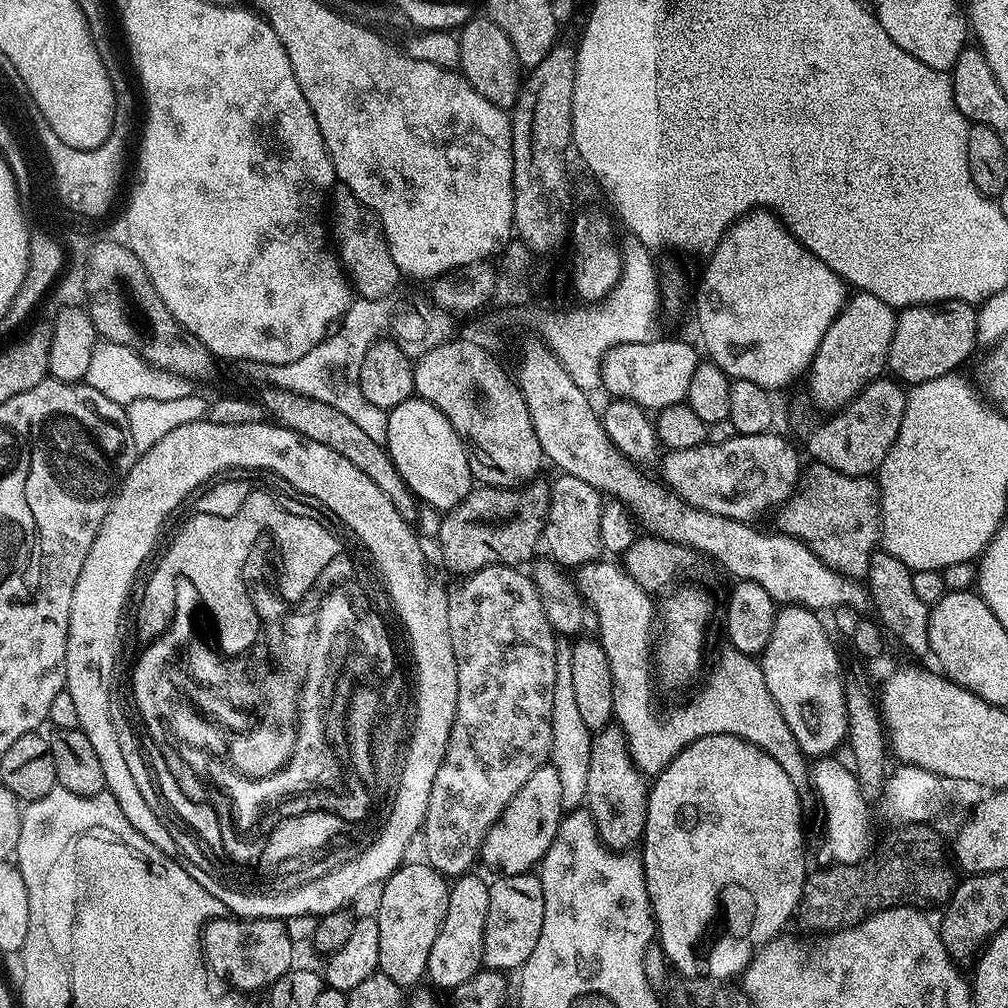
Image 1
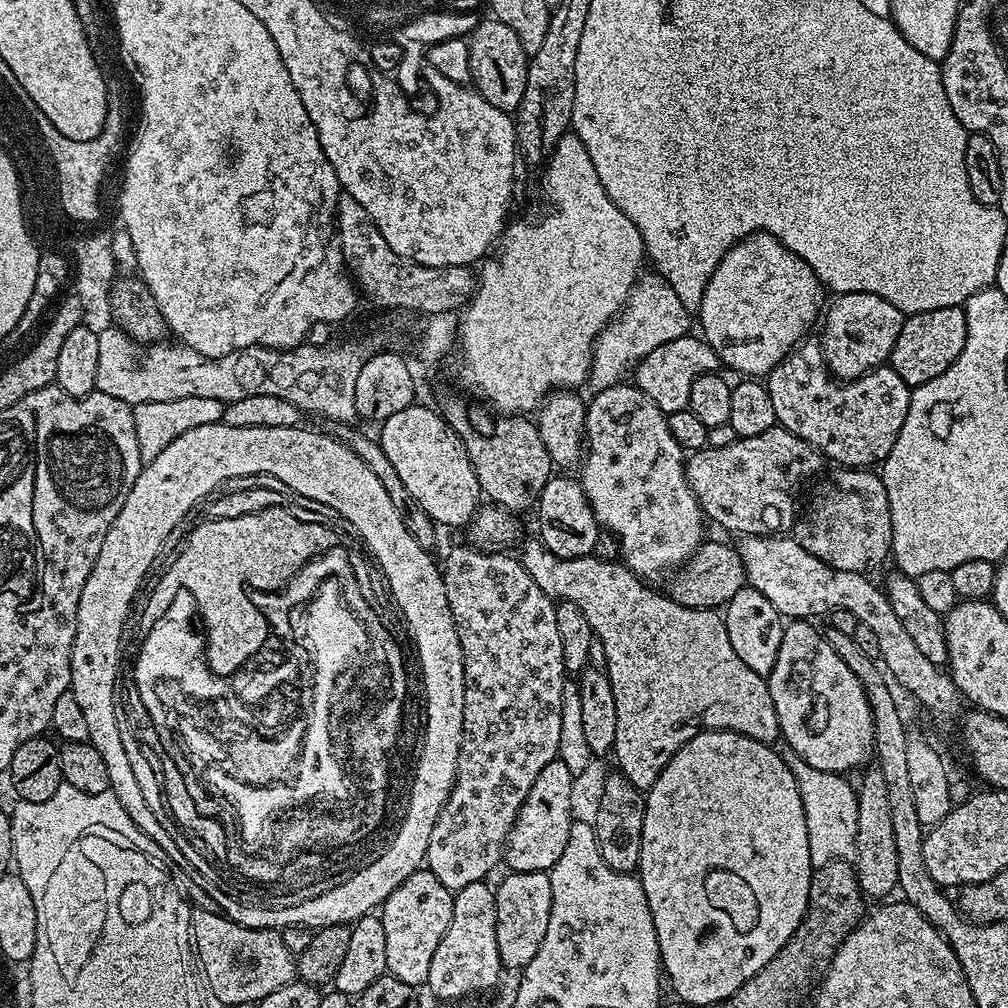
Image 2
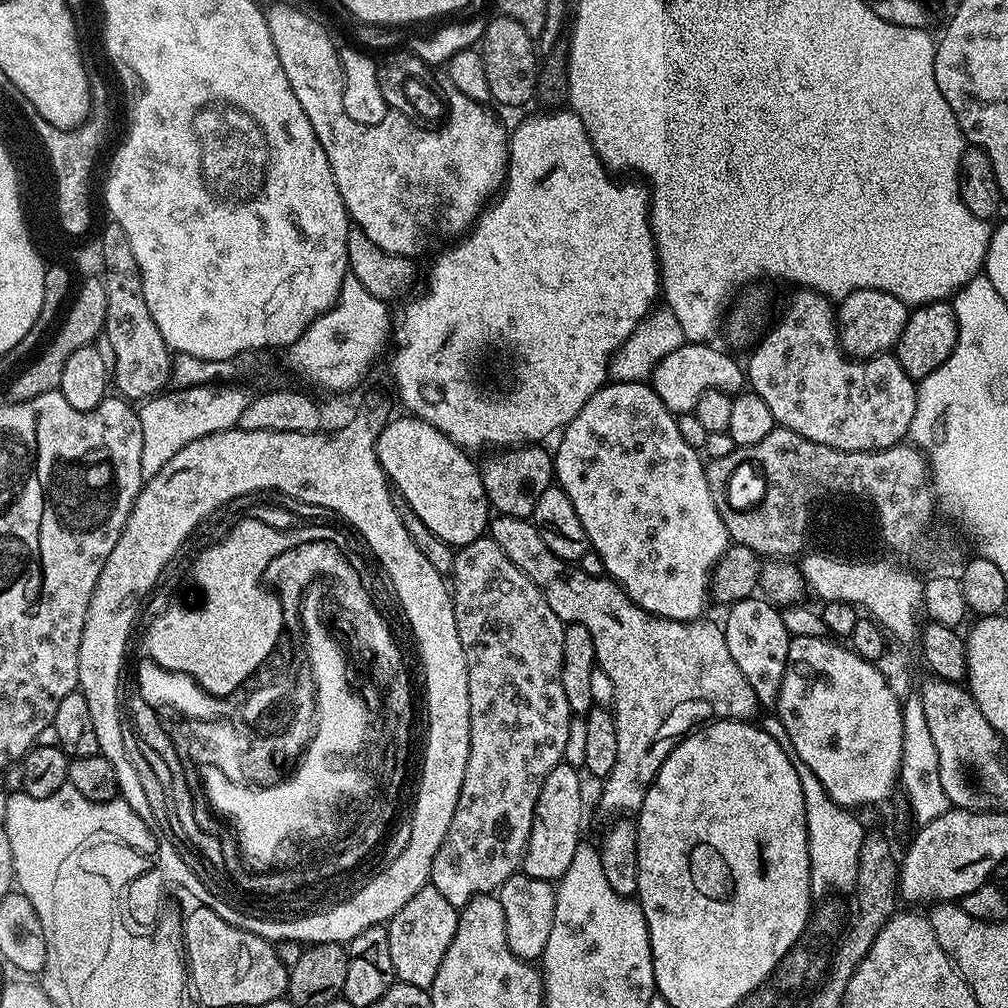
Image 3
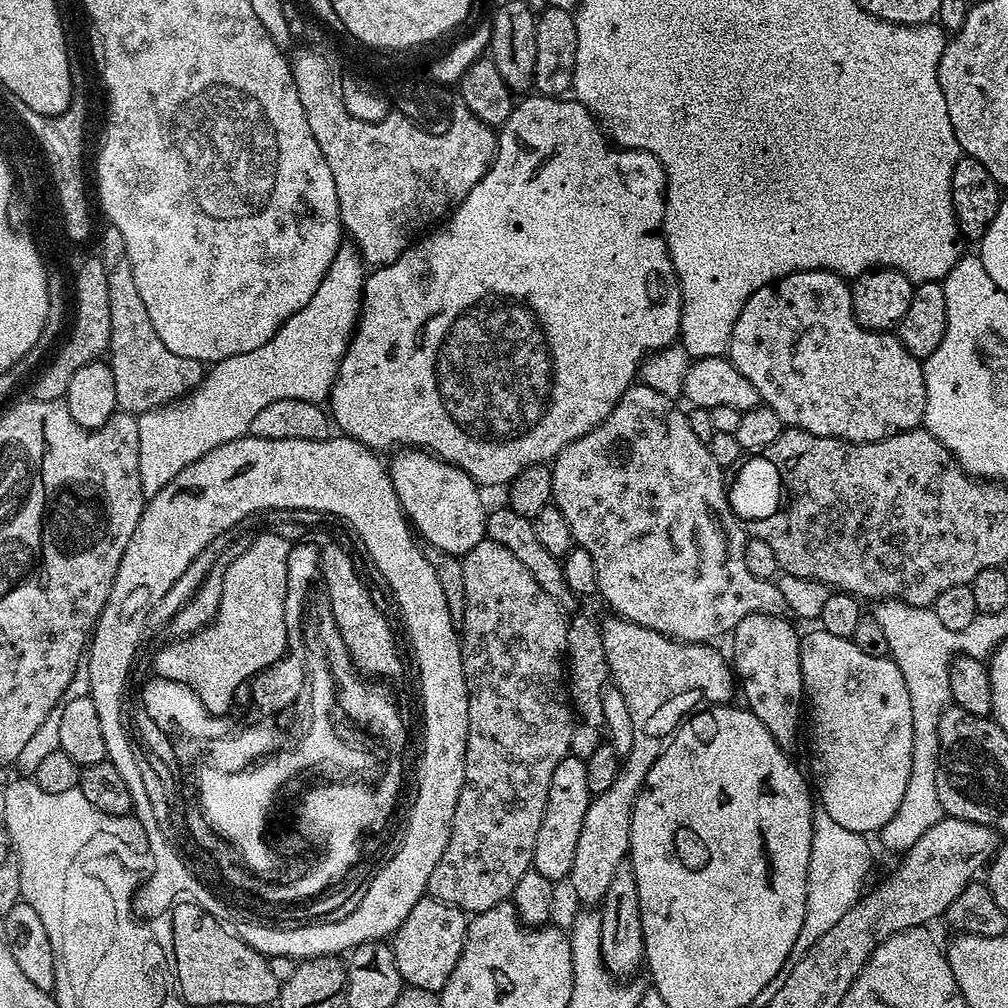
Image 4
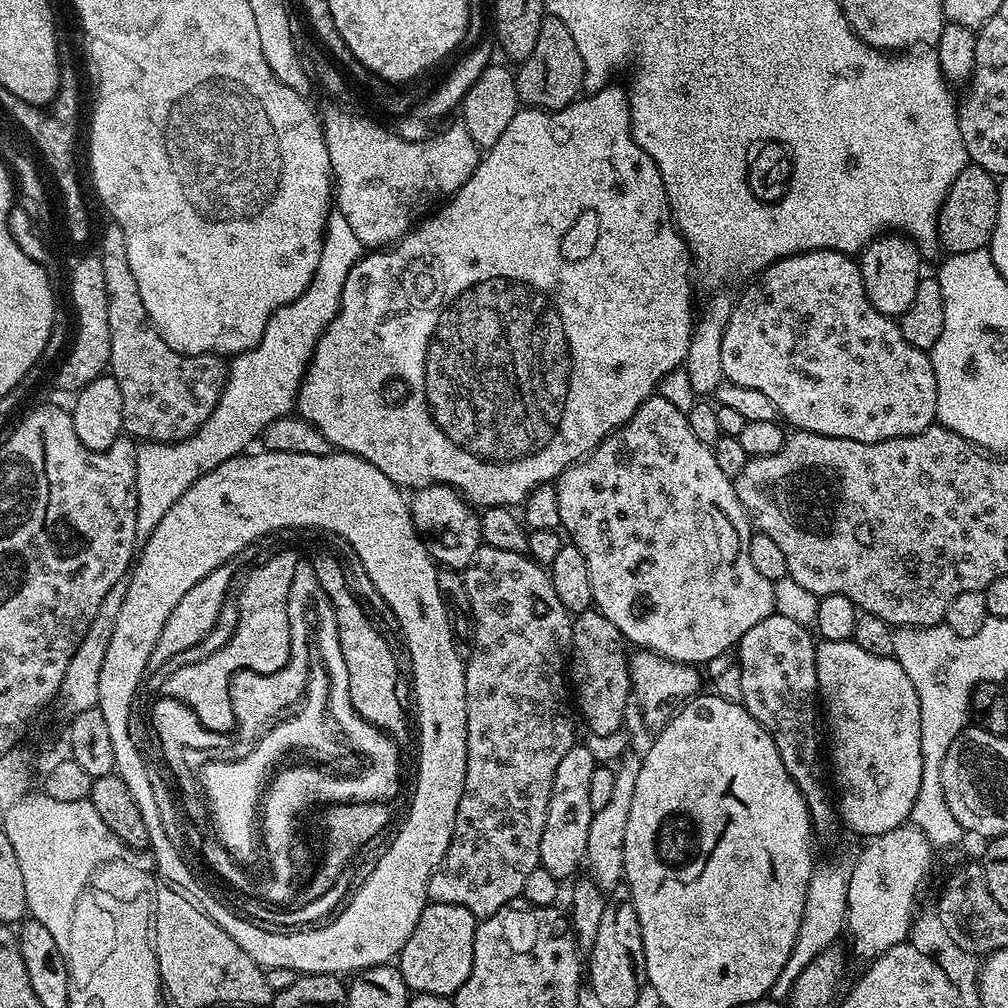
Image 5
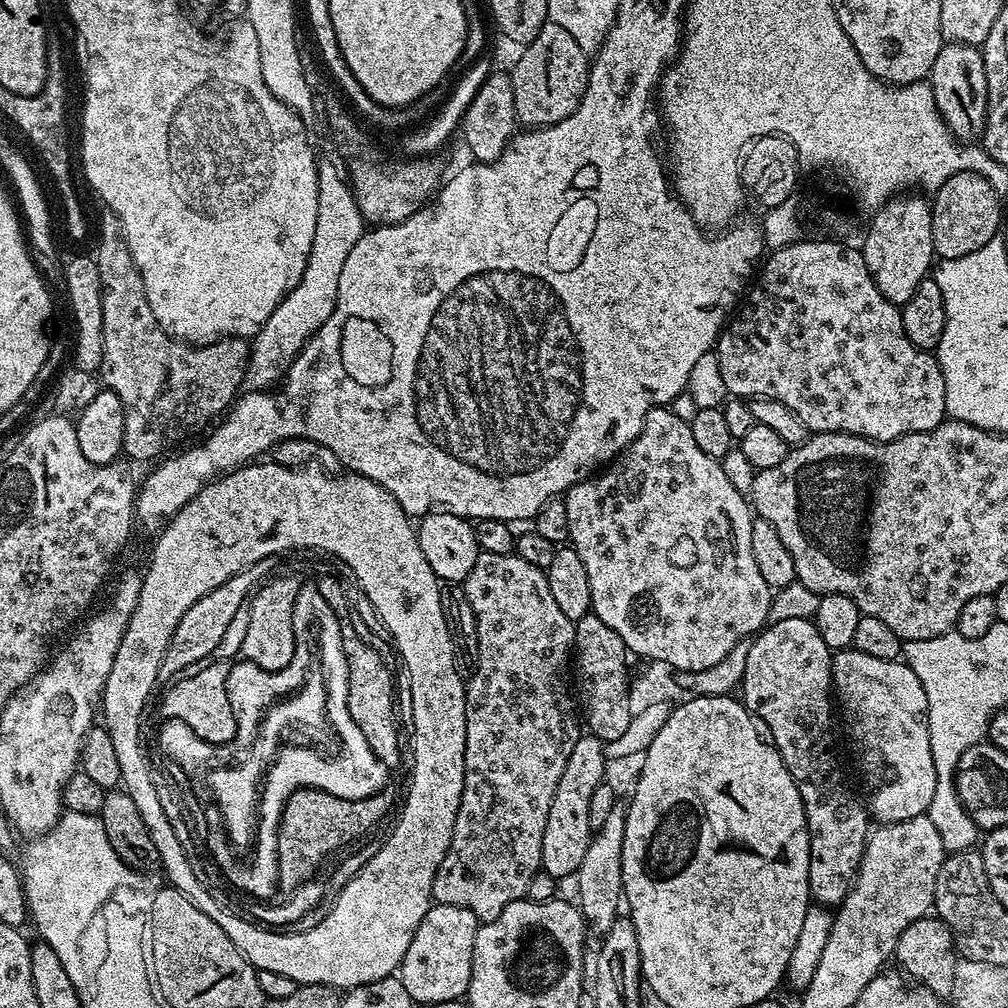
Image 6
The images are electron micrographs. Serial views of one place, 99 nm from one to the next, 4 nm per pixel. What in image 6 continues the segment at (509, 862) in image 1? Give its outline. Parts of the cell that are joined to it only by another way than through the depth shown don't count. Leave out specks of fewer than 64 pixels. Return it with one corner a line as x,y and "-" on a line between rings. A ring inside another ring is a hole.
582,734
570,750
570,759
566,761
566,770
562,770
562,779
558,790
554,790
554,802
550,802
550,814
546,818
546,834
542,834
542,871
550,874
556,881
564,875
578,872
590,846
594,829
590,826
590,798
594,790
605,783
604,754
605,741
591,734

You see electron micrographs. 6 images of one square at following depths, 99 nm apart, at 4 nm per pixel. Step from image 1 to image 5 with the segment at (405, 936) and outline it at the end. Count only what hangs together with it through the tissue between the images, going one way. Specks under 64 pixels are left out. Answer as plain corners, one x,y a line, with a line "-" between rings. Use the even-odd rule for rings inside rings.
429,903
418,918
418,926
414,926
414,934
406,938
406,946
402,946
398,957
398,967
409,990
416,994
434,994
435,996
455,997
456,991
470,978
470,970
474,962
474,934
478,918
466,910
466,906
453,904

